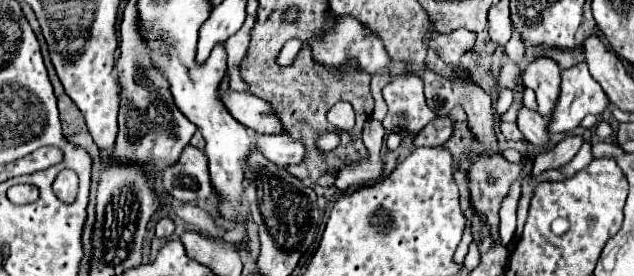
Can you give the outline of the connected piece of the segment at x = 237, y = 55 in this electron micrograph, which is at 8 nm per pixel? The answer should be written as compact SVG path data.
M246 17L244 25L224 43L228 53L228 77L232 91L248 91L248 85L240 79L240 63L246 57L246 47L250 43L250 31L256 23L256 17Z

